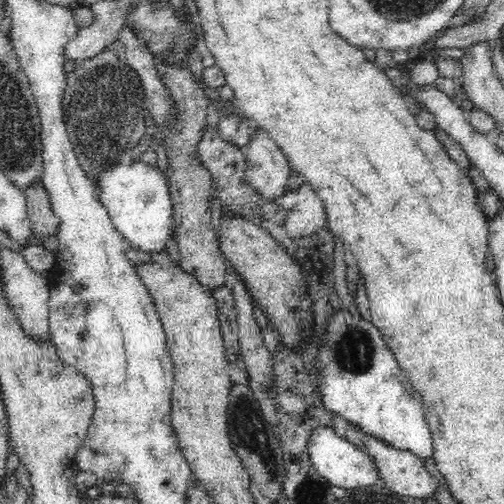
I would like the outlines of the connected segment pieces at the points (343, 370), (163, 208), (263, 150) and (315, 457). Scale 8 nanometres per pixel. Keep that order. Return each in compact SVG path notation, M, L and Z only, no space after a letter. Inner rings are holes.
M348 310L336 312L326 326L326 334L322 338L322 348L316 356L316 366L320 372L318 388L320 388L320 400L326 410L336 412L344 416L346 420L354 422L360 430L366 430L366 434L384 439L388 445L396 449L412 451L414 455L424 461L433 456L433 441L431 430L427 424L422 397L409 384L404 371L400 369L397 358L382 338L380 329L376 328L368 320L356 320Z
M142 161L132 164L106 166L94 178L100 202L108 210L113 226L122 234L127 244L136 250L149 254L163 254L175 248L176 227L174 227L174 207L169 191L169 180L160 168Z
M259 126L251 133L243 152L245 179L251 188L264 201L278 201L286 193L286 181L291 173L284 153Z
M314 428L310 432L308 456L310 456L314 470L318 470L318 474L324 476L332 486L360 488L360 486L372 486L372 484L380 482L379 470L371 456L358 446L350 444L348 440L336 436L336 432L332 428Z

